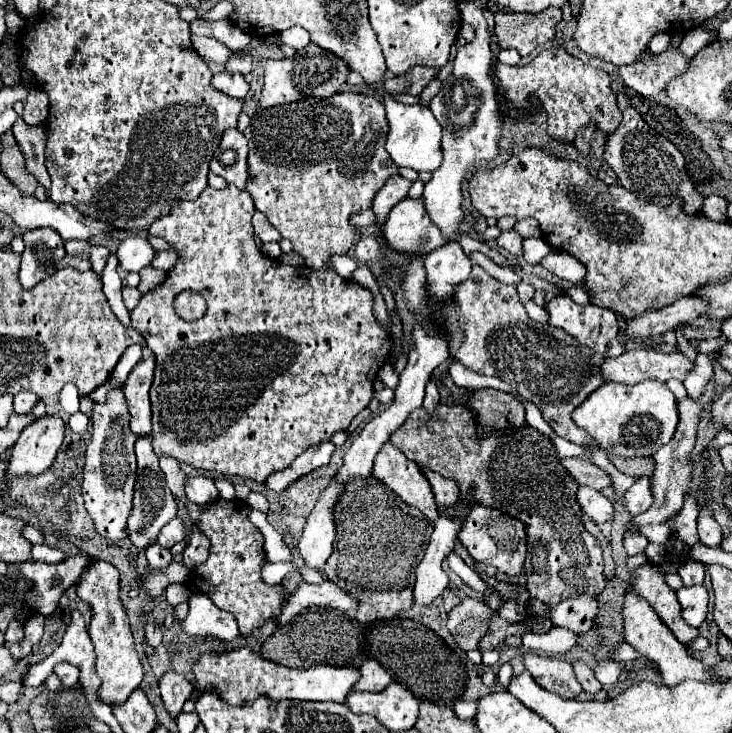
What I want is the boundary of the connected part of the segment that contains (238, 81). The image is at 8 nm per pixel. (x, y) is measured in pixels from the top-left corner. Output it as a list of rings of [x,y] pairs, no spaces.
[[[220,71],[212,77],[212,87],[230,97],[238,97],[238,99],[244,99],[250,89],[242,73],[226,73],[226,71]]]

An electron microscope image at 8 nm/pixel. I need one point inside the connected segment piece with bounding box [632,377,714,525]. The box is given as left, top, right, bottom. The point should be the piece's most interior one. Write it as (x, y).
(671, 479)

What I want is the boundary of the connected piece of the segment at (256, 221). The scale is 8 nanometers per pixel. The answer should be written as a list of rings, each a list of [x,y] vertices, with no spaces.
[[[256,211],[252,217],[252,225],[254,225],[254,233],[262,239],[262,243],[270,243],[270,241],[280,241],[280,233],[270,225],[270,221]]]

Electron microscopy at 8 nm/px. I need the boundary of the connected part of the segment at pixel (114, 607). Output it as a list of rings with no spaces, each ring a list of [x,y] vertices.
[[[94,559],[94,563],[78,581],[78,597],[88,601],[94,611],[88,633],[94,643],[96,673],[102,681],[102,685],[98,687],[98,699],[102,699],[102,703],[112,707],[122,705],[130,697],[130,693],[136,691],[138,685],[142,683],[142,665],[134,649],[134,639],[132,639],[126,611],[118,597],[118,583],[120,583],[118,569],[112,563],[106,563],[100,559]]]

